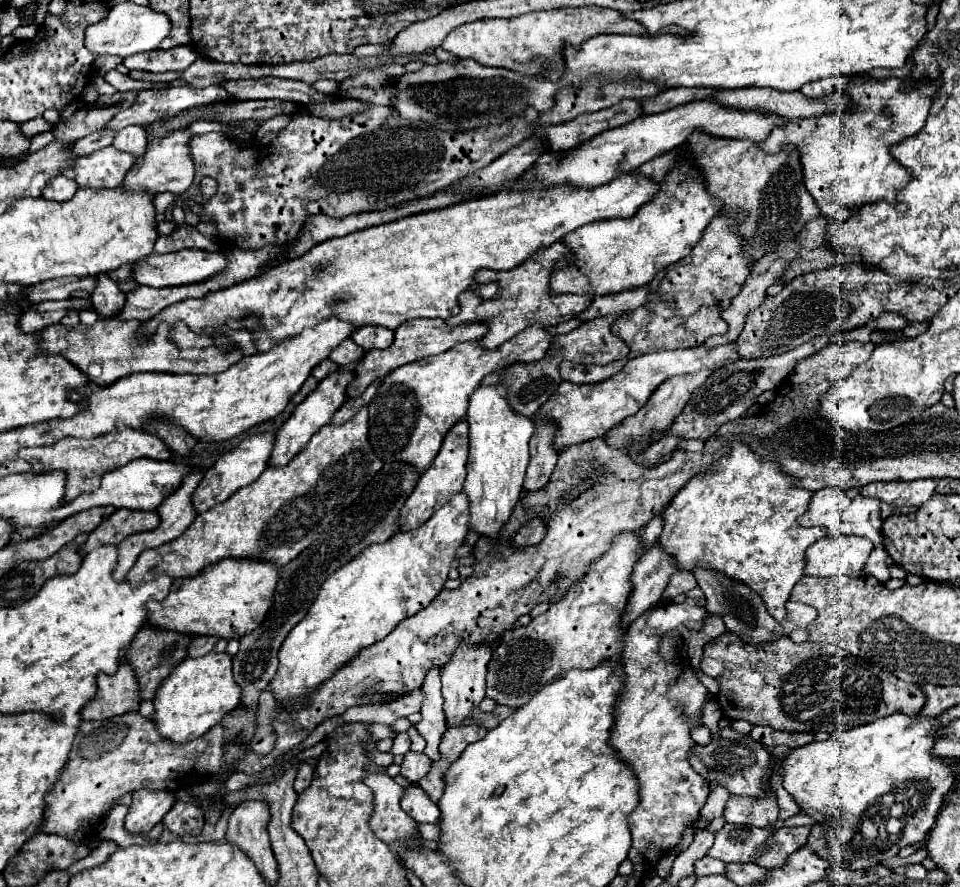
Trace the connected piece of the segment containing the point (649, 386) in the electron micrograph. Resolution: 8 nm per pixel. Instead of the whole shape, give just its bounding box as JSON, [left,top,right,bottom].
[538,342,740,450]

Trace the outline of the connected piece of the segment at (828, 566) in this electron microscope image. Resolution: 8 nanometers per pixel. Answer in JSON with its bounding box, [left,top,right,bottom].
[806,536,874,576]

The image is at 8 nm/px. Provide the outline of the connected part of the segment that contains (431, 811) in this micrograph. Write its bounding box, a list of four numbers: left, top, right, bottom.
[400,784,440,824]

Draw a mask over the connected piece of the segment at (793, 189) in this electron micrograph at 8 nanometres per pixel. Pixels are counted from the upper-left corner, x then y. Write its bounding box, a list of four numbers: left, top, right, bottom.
[686,130,820,260]

